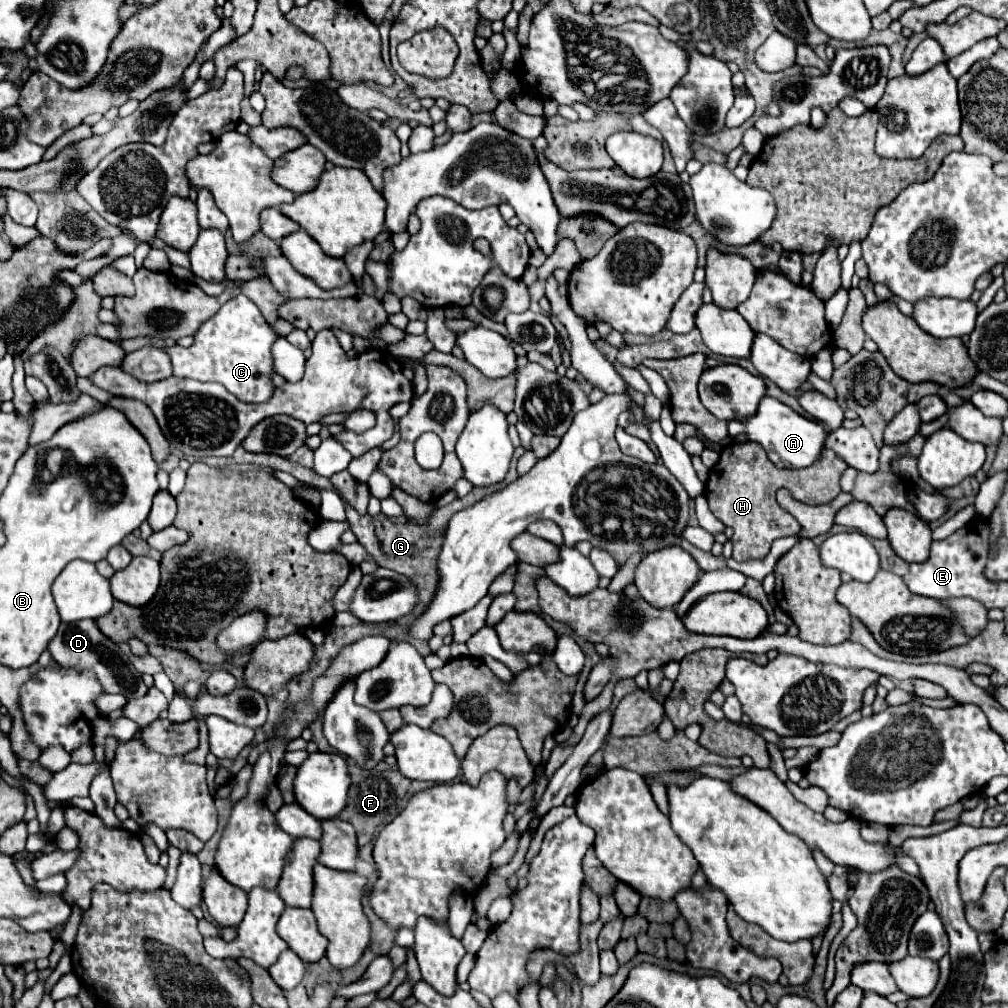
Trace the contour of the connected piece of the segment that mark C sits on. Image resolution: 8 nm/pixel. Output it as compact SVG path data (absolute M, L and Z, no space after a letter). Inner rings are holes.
M237 295L199 327L199 331L193 335L195 341L189 349L173 345L165 351L173 363L173 377L217 381L239 401L263 403L275 391L271 379L271 375L275 373L271 347L277 337L279 335L263 319L261 311L245 295Z

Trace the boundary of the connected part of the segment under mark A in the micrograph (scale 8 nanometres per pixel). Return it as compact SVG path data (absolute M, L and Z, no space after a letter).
M767 395L761 399L759 409L751 419L747 419L743 423L739 423L739 421L729 423L729 439L735 439L741 433L745 433L751 441L761 443L765 447L769 459L777 467L785 467L785 469L809 467L813 461L817 461L821 457L823 443L827 439L827 431L819 421L799 415L785 403L781 403L773 397L767 397Z

